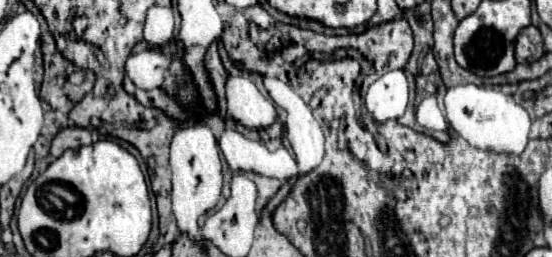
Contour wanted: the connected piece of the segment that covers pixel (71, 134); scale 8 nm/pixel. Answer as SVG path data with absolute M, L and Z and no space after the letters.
M69 126L69 128L63 128L55 138L53 138L53 144L51 144L51 156L53 158L59 158L65 150L69 148L79 148L79 146L85 146L85 144L91 144L91 132L87 128L79 128L79 126Z

